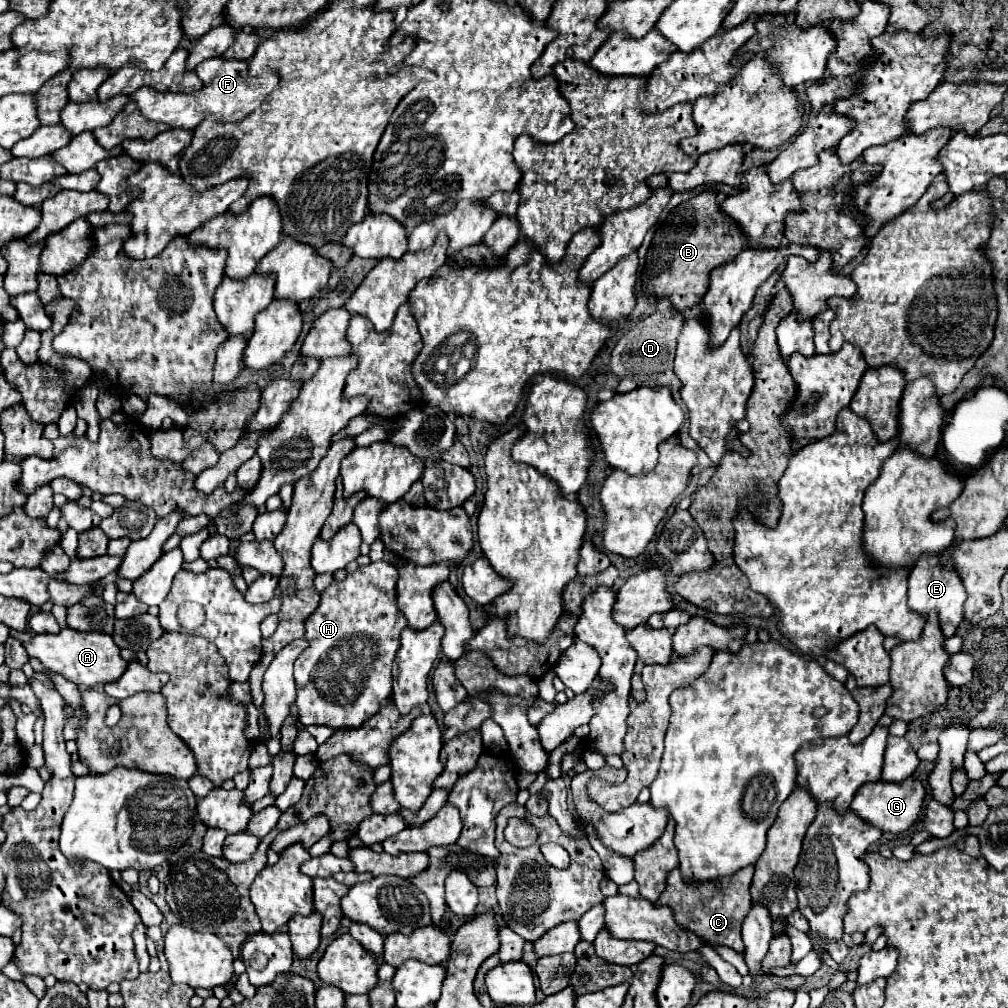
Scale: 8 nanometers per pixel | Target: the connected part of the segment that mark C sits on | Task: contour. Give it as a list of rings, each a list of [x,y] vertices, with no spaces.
[[[746,866],[744,870],[736,872],[730,878],[720,878],[714,882],[702,882],[698,886],[690,886],[688,882],[682,880],[680,870],[674,868],[668,874],[666,880],[666,890],[662,892],[662,896],[658,898],[658,906],[668,906],[674,912],[674,920],[694,932],[702,942],[706,944],[722,944],[728,946],[736,952],[744,950],[742,944],[742,922],[748,914],[748,910],[752,908],[752,900],[750,900],[750,882],[752,882],[752,874],[754,874],[754,866]]]

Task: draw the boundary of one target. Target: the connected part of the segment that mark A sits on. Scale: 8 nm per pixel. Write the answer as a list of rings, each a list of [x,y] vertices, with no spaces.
[[[62,628],[58,634],[36,634],[26,642],[26,650],[32,658],[38,658],[46,668],[66,676],[66,680],[76,686],[96,686],[118,680],[128,662],[120,658],[120,648],[108,634],[100,632],[78,632],[72,628]]]

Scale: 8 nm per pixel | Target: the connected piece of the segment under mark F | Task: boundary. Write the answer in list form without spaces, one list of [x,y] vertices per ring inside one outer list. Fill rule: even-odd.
[[[212,58],[204,60],[200,66],[196,66],[198,78],[204,82],[204,86],[198,92],[192,94],[172,94],[172,92],[156,92],[148,86],[142,86],[138,92],[132,94],[132,102],[136,102],[140,114],[144,118],[150,118],[152,122],[162,122],[168,128],[184,128],[192,130],[208,116],[216,116],[218,122],[240,122],[250,112],[254,112],[264,98],[278,86],[278,76],[272,72],[264,72],[262,76],[248,78],[248,64],[242,60],[224,60],[224,58]]]

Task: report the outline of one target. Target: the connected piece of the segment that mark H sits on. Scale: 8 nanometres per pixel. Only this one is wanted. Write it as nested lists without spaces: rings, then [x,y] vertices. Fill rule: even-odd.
[[[370,562],[368,566],[358,566],[352,574],[346,576],[344,582],[330,584],[320,594],[318,608],[304,622],[306,632],[304,640],[308,642],[308,650],[300,654],[294,662],[294,680],[296,680],[296,708],[300,714],[300,722],[304,726],[318,724],[338,728],[340,724],[364,724],[376,710],[380,710],[380,702],[388,700],[392,694],[392,662],[396,650],[400,648],[400,632],[406,628],[406,618],[396,608],[396,578],[398,570],[388,562]],[[368,696],[368,710],[360,712],[358,706],[350,706],[342,702],[342,698],[358,698]]]

